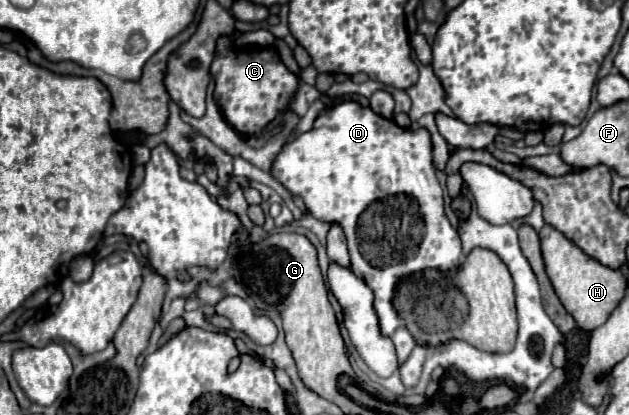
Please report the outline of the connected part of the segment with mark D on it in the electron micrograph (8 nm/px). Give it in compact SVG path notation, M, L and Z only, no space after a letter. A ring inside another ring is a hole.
M341 101L337 103L335 107L325 107L313 127L307 131L307 133L301 133L297 139L291 139L289 143L285 143L281 147L281 151L277 153L277 157L273 159L273 165L271 165L271 175L291 193L291 195L299 195L303 201L305 201L305 207L309 209L311 213L311 207L309 205L315 205L315 217L319 221L325 221L325 223L337 223L345 237L347 237L347 243L349 243L349 255L351 255L351 271L357 275L357 277L363 277L363 281L373 289L375 293L375 311L377 311L377 317L379 317L379 325L381 325L381 333L383 335L391 335L401 323L403 319L399 317L397 309L393 307L393 295L395 295L395 287L401 279L413 275L413 273L419 273L419 271L425 271L425 269L437 269L441 273L445 271L451 271L451 269L457 269L461 265L461 239L459 239L459 233L451 227L447 215L445 215L445 207L443 207L443 189L435 177L435 169L433 169L433 145L431 145L431 135L427 129L417 129L417 131L411 131L411 129L403 129L399 125L395 125L395 121L391 119L385 119L377 113L373 113L369 107L361 107L359 103L355 101ZM361 243L375 243L377 249L381 247L381 253L379 255L371 255L373 251L363 251Z

